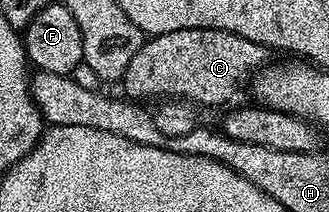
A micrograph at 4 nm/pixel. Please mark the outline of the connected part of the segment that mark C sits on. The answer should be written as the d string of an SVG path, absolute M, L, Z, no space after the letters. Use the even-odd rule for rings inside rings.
M194 27L193 29L177 29L173 33L152 35L143 42L141 49L137 49L133 61L129 61L129 69L125 69L121 80L124 91L122 94L131 101L147 101L145 99L163 101L170 97L172 100L188 100L204 108L205 106L215 107L218 103L230 104L232 102L230 99L238 93L239 86L243 82L244 86L255 72L268 62L267 55L269 55L268 48L262 47L259 43L217 29Z

